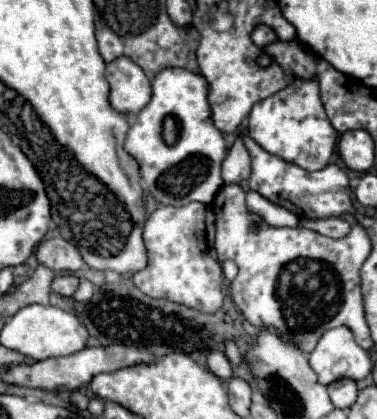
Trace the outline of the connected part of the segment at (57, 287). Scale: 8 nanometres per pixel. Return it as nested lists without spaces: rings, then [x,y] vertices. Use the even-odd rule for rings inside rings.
[[[65,274],[65,276],[57,276],[53,280],[53,292],[61,294],[61,296],[73,296],[75,288],[79,286],[79,278],[73,276],[73,274]]]

